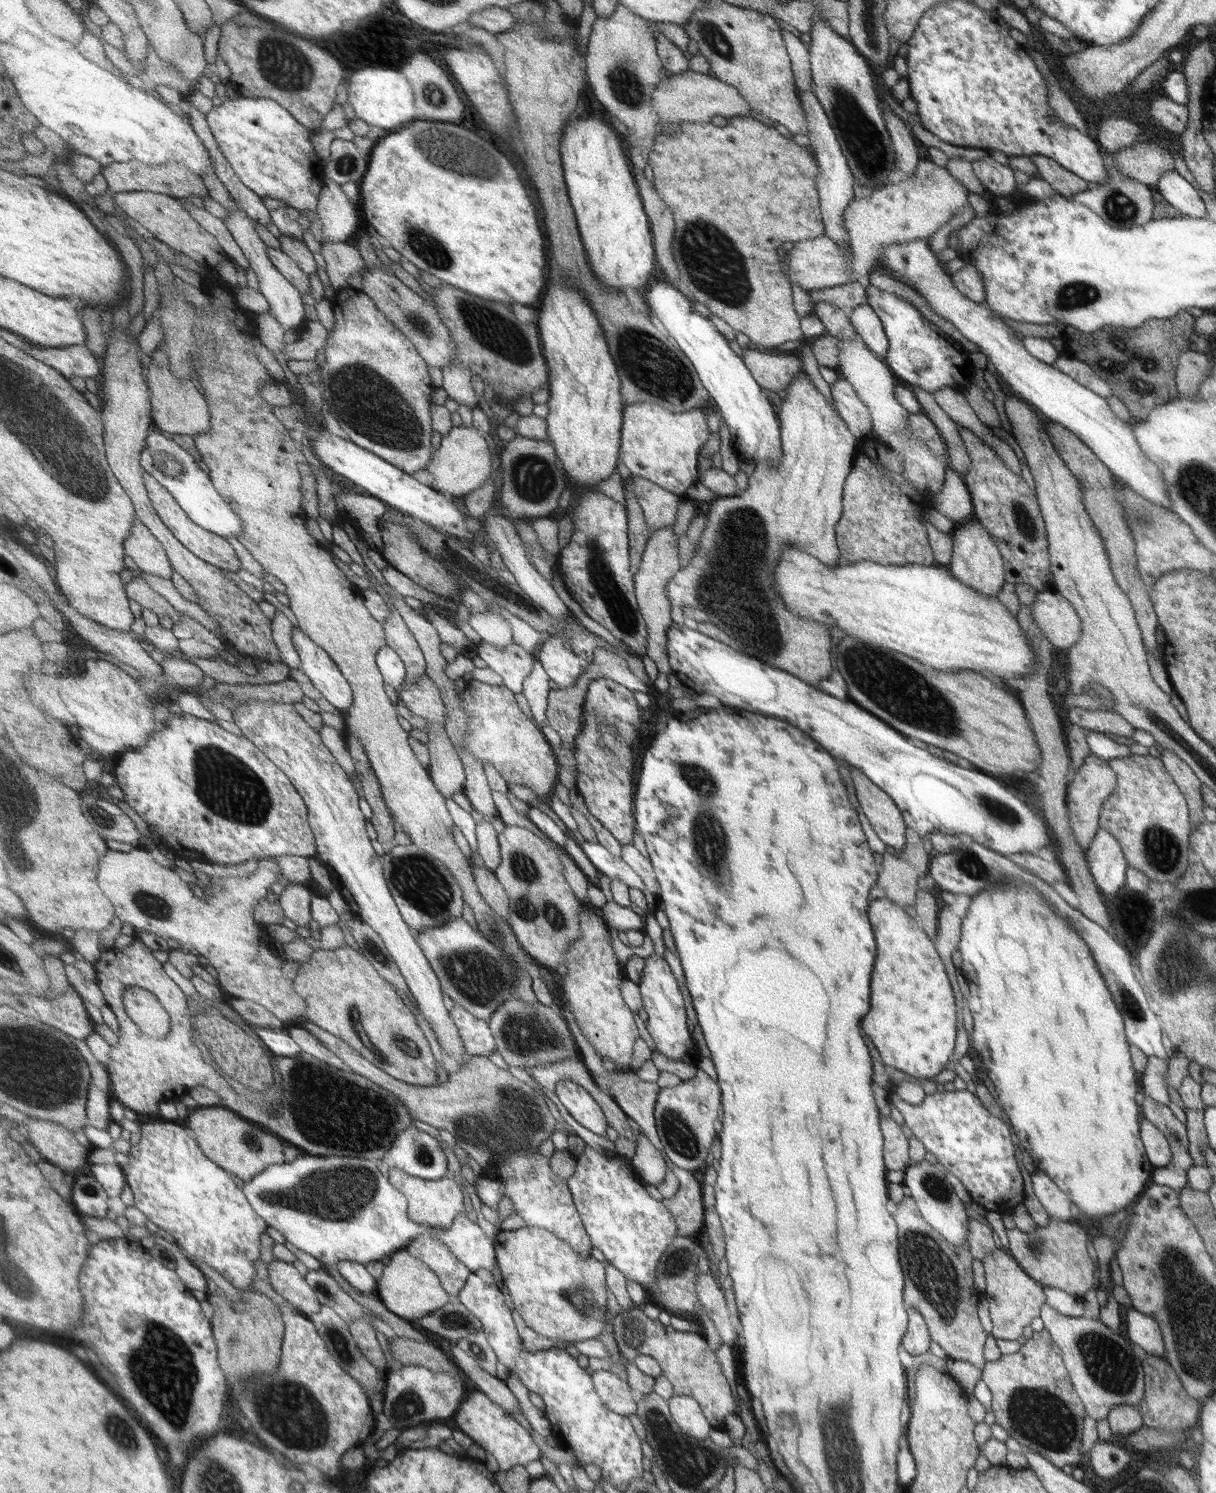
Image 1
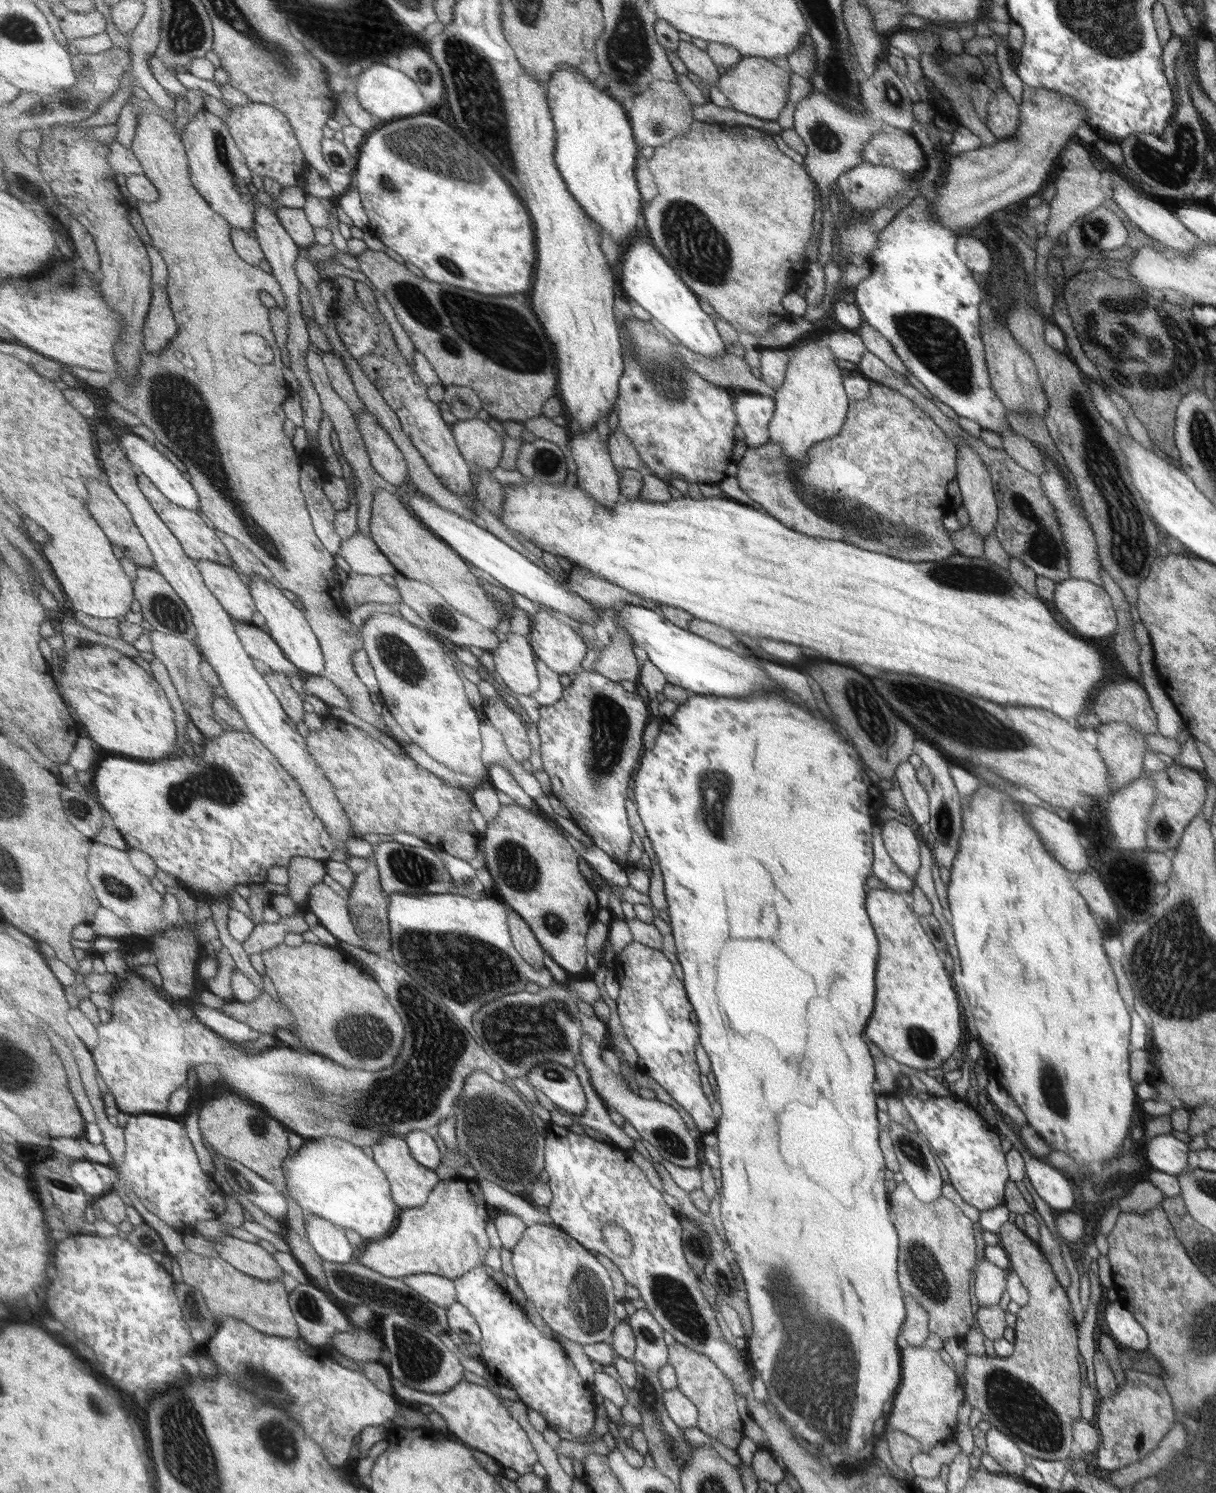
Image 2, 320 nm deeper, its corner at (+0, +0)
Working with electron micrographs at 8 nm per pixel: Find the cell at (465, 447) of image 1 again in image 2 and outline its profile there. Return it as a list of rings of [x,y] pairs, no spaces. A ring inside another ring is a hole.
[[[479,418],[458,421],[453,425],[460,451],[469,464],[493,469],[500,466],[504,455],[504,439],[488,421]]]

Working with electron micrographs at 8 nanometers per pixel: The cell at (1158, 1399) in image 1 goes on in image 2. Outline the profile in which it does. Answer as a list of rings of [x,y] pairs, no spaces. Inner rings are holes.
[[[1129,1370],[1125,1380],[1116,1385],[1110,1397],[1101,1398],[1095,1415],[1095,1428],[1099,1444],[1095,1452],[1095,1464],[1103,1470],[1112,1471],[1140,1462],[1155,1450],[1159,1440],[1173,1424],[1173,1406],[1165,1392],[1164,1381],[1156,1376]]]

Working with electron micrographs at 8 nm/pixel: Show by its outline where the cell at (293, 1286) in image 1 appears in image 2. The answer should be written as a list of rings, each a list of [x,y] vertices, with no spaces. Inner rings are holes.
[[[224,1235],[213,1239],[212,1244],[219,1256],[249,1276],[264,1281],[283,1278],[284,1270],[277,1264],[274,1254],[257,1243]]]

